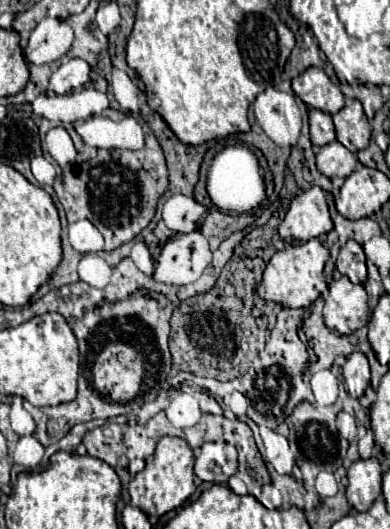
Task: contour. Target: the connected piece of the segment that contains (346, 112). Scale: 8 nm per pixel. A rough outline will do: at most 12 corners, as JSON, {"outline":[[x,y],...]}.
{"outline":[[350,99],[334,117],[336,139],[352,153],[366,149],[372,127]]}

